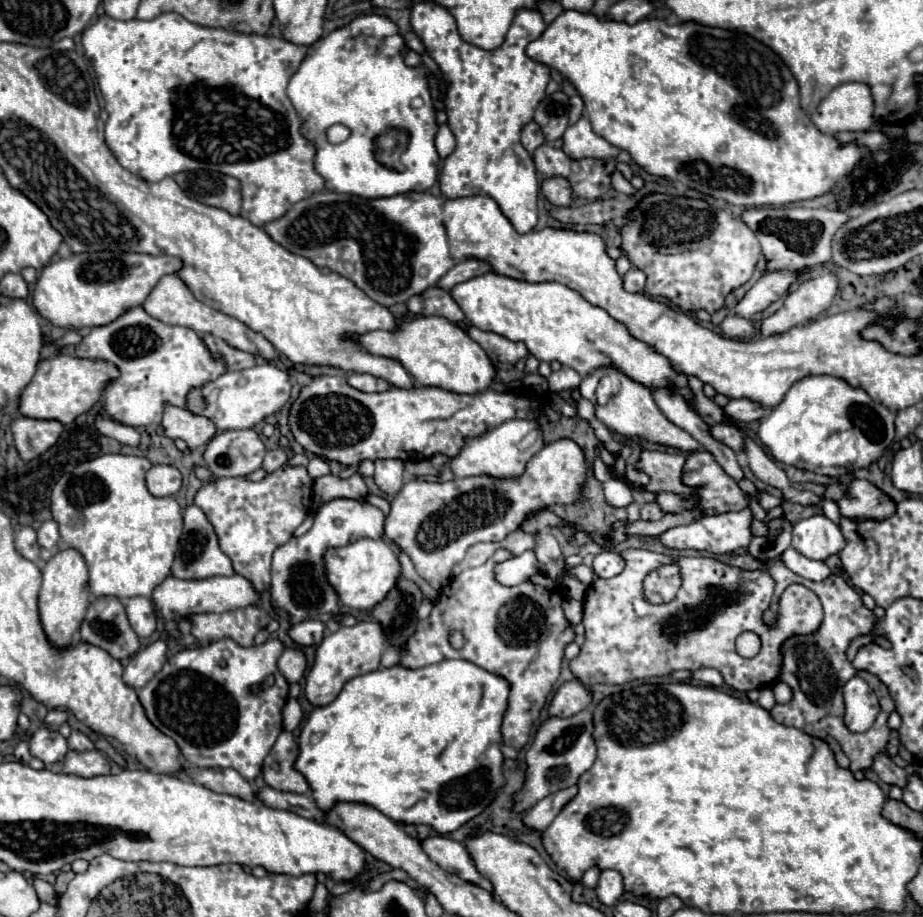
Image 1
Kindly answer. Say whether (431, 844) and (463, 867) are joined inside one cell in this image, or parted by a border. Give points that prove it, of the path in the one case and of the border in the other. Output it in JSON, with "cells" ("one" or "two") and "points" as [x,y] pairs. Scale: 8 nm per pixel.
{"cells":"one","points":[[448,847]]}

